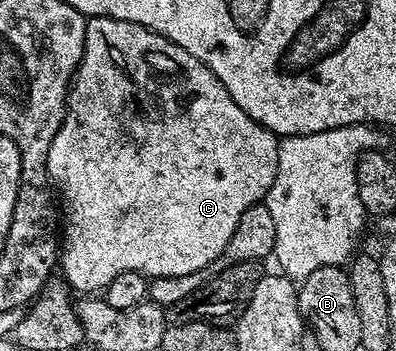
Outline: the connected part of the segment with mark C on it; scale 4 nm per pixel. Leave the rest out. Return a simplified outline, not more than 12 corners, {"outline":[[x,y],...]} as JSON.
{"outline":[[87,21],[49,146],[61,276],[193,274],[280,137],[189,50]]}

